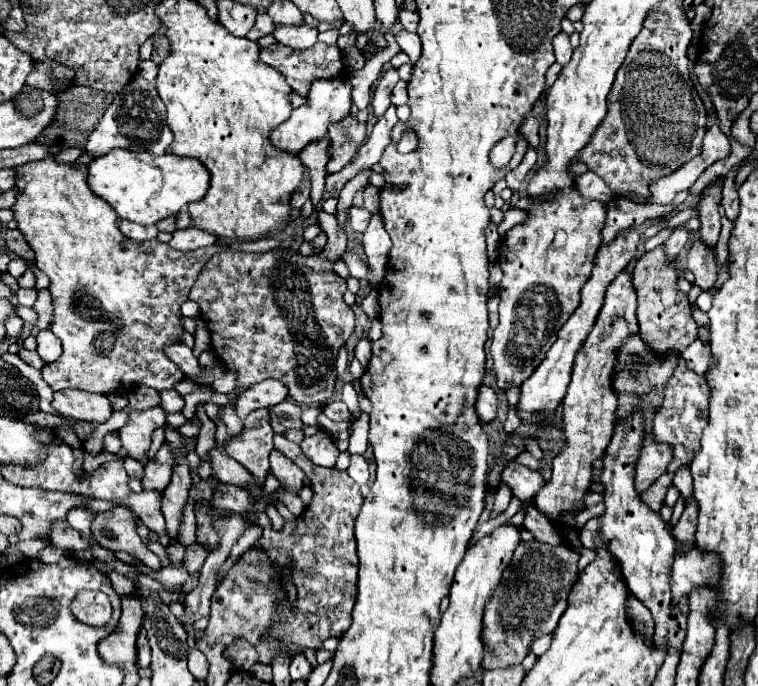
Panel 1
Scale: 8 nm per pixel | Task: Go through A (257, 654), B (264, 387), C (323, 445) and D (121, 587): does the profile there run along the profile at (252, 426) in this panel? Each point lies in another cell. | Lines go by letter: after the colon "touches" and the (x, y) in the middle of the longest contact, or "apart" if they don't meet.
A: touches (273, 441)
B: touches (255, 409)
C: apart
D: apart

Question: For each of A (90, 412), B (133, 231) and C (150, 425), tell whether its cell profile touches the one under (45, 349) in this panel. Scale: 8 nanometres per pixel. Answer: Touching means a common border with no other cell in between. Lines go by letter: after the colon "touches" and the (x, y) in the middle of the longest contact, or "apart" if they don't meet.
A: apart
B: apart
C: apart

